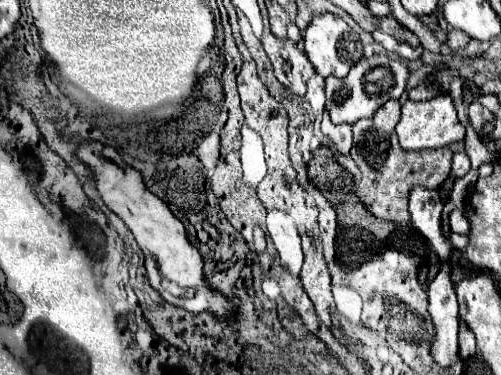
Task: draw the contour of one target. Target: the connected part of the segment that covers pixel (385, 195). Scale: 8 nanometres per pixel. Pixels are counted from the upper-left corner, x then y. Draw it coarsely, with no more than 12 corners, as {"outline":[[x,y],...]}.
{"outline":[[400,102],[322,132],[362,172],[358,196],[380,220],[410,225],[414,186],[440,188],[450,148],[406,152]]}

